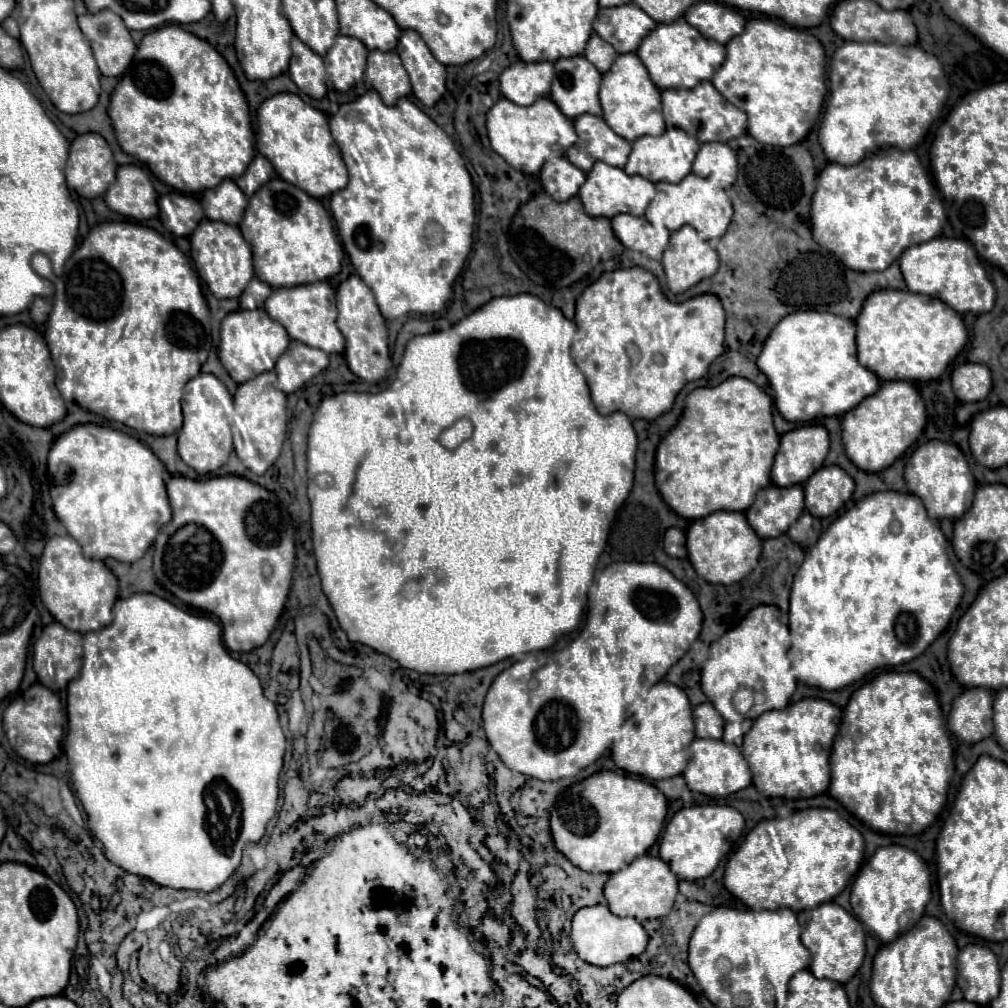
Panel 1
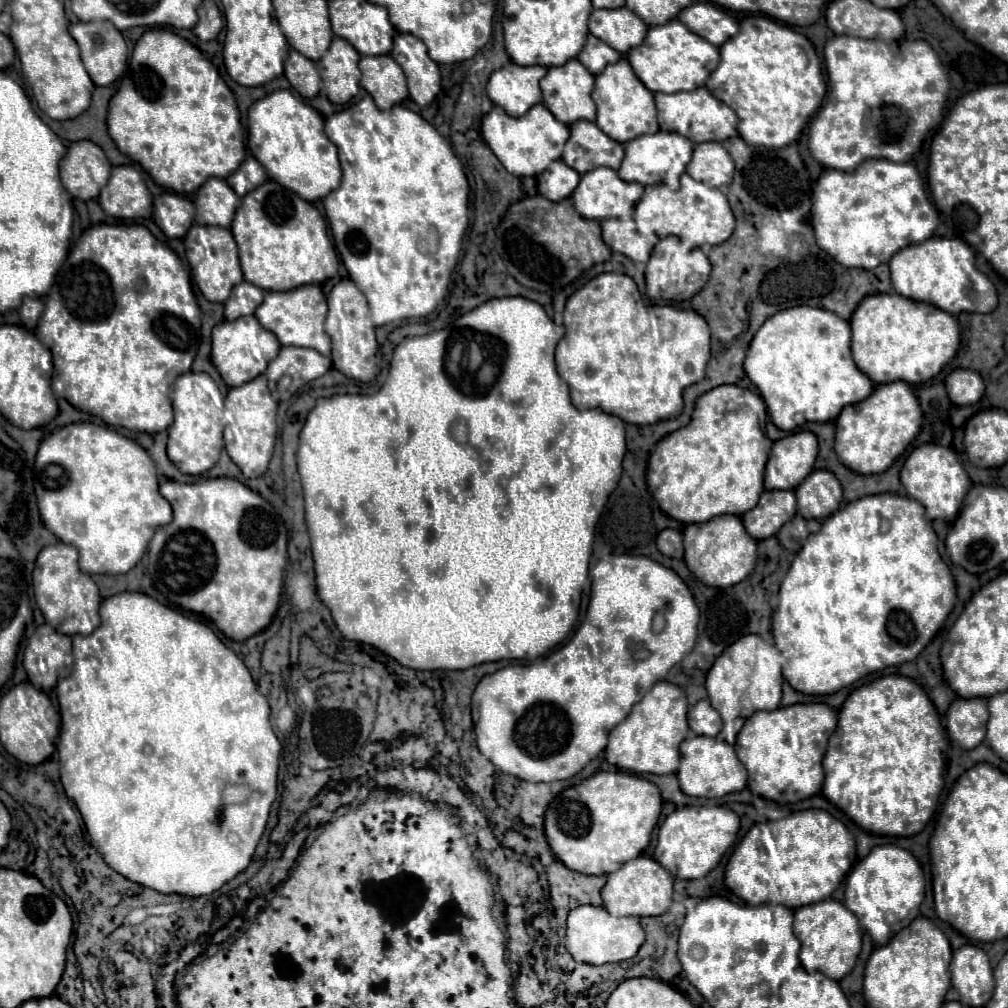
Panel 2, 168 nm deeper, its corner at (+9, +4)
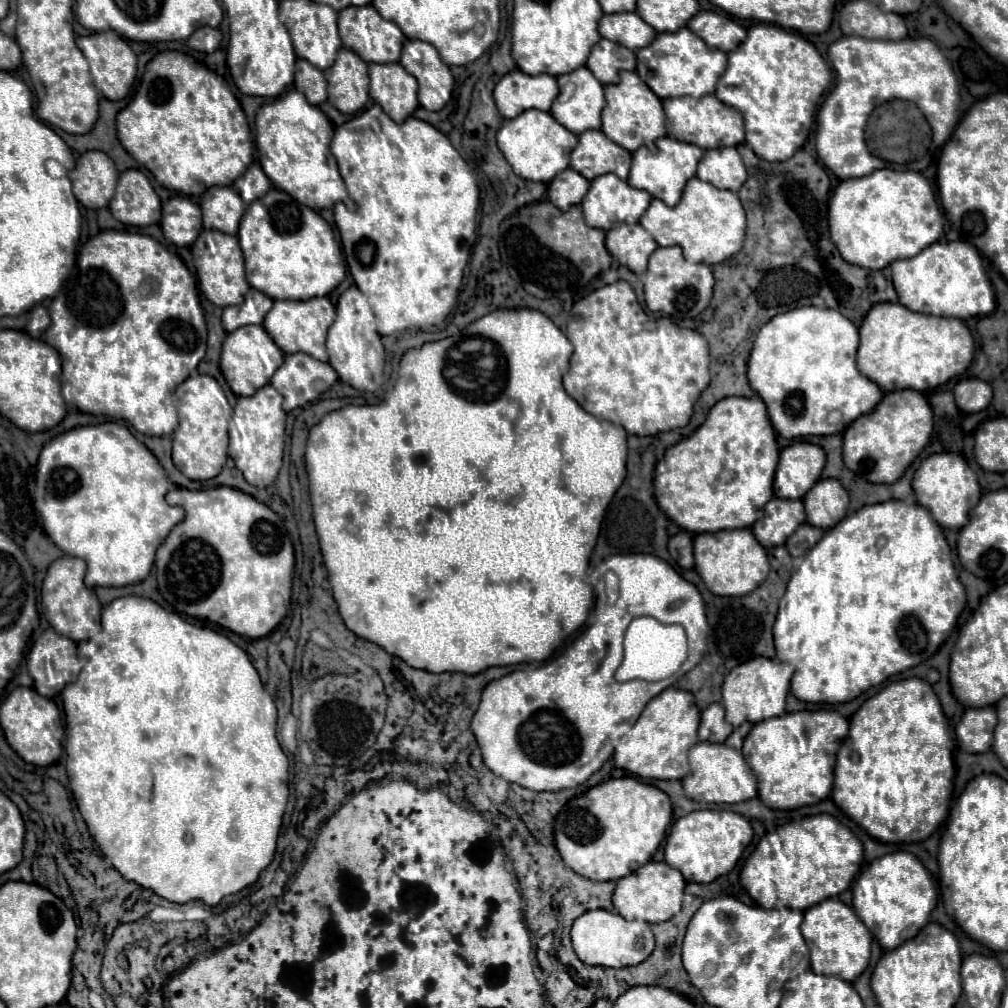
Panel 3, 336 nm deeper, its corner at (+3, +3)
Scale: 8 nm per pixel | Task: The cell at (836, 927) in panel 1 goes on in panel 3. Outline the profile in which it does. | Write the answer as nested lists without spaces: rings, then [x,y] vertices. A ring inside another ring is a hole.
[[[827,899],[807,909],[801,933],[811,951],[811,967],[815,973],[843,977],[843,981],[851,983],[867,969],[871,957],[871,933],[863,921],[859,921],[855,911],[839,899]]]

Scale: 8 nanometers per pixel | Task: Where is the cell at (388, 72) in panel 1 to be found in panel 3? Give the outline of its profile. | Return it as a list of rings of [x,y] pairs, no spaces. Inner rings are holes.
[[[399,63],[369,65],[369,79],[371,99],[379,103],[395,123],[403,123],[419,107],[417,81]]]

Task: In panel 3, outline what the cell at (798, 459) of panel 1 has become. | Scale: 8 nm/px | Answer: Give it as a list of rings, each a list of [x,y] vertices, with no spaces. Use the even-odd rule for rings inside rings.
[[[793,443],[781,451],[775,473],[775,497],[803,499],[819,481],[825,465],[825,451],[811,443]]]

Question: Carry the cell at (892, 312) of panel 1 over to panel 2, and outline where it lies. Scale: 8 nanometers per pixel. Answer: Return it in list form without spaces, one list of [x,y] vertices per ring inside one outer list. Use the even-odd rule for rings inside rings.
[[[897,292],[865,296],[851,316],[851,330],[853,360],[875,384],[893,380],[921,384],[931,380],[949,360],[953,360],[961,340],[959,324],[949,312],[933,304],[905,298]]]

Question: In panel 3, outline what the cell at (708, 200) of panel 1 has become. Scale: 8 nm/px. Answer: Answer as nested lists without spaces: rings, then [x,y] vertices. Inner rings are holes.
[[[697,177],[687,183],[677,207],[667,207],[663,201],[653,199],[639,223],[655,237],[659,247],[679,245],[687,261],[705,263],[709,267],[737,257],[745,241],[745,209],[737,193],[721,191]]]

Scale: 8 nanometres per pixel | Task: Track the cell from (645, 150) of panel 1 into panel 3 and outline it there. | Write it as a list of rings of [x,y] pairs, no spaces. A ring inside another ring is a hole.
[[[661,137],[659,141],[655,141],[651,147],[641,147],[633,153],[633,165],[629,171],[629,179],[627,183],[631,187],[637,189],[645,189],[647,193],[651,193],[655,199],[661,199],[665,205],[675,207],[683,195],[685,183],[695,177],[697,173],[697,165],[703,157],[703,149],[699,149],[697,145],[691,143],[683,143],[683,141],[675,141],[671,137]]]

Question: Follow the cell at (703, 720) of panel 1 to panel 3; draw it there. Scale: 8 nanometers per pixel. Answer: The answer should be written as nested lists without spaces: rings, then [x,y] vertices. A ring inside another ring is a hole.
[[[721,703],[709,705],[701,713],[701,725],[699,725],[699,739],[709,743],[723,743],[733,731],[733,725],[725,721],[725,709]]]

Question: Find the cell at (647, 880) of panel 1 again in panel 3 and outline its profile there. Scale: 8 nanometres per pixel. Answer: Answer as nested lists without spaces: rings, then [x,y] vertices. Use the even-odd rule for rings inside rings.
[[[649,861],[641,865],[635,873],[617,881],[617,889],[613,893],[613,905],[615,905],[615,911],[629,921],[641,919],[647,923],[663,923],[681,911],[685,885],[687,883],[677,869],[669,867],[667,863]]]

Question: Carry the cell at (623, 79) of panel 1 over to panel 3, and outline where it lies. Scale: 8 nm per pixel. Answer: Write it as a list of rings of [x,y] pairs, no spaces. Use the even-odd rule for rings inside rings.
[[[631,71],[623,73],[619,85],[605,85],[605,107],[603,107],[603,127],[601,131],[615,141],[619,147],[627,151],[635,151],[643,145],[651,145],[651,141],[665,135],[665,113],[661,99],[643,85],[641,77]]]

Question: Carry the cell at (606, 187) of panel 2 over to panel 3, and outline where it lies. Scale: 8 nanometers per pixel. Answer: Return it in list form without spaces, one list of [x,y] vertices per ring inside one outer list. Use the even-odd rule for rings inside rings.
[[[607,173],[607,175],[601,175],[595,181],[591,181],[591,189],[589,189],[587,197],[583,199],[581,207],[585,213],[585,223],[589,227],[609,231],[609,229],[623,225],[623,223],[629,223],[629,225],[637,223],[641,219],[641,215],[647,211],[649,203],[651,203],[651,195],[647,191],[635,189],[627,181],[615,177],[613,173]]]

